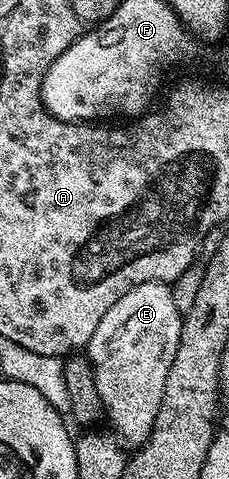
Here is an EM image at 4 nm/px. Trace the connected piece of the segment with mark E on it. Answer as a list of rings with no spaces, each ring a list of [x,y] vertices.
[[[144,283],[135,285],[111,309],[107,309],[103,321],[99,321],[87,348],[87,358],[95,373],[95,385],[99,385],[99,397],[104,418],[109,418],[112,430],[126,448],[141,447],[151,437],[159,405],[163,401],[163,389],[167,385],[167,372],[175,361],[175,349],[179,349],[181,320],[183,316],[175,309],[175,297],[171,297],[168,283]]]

